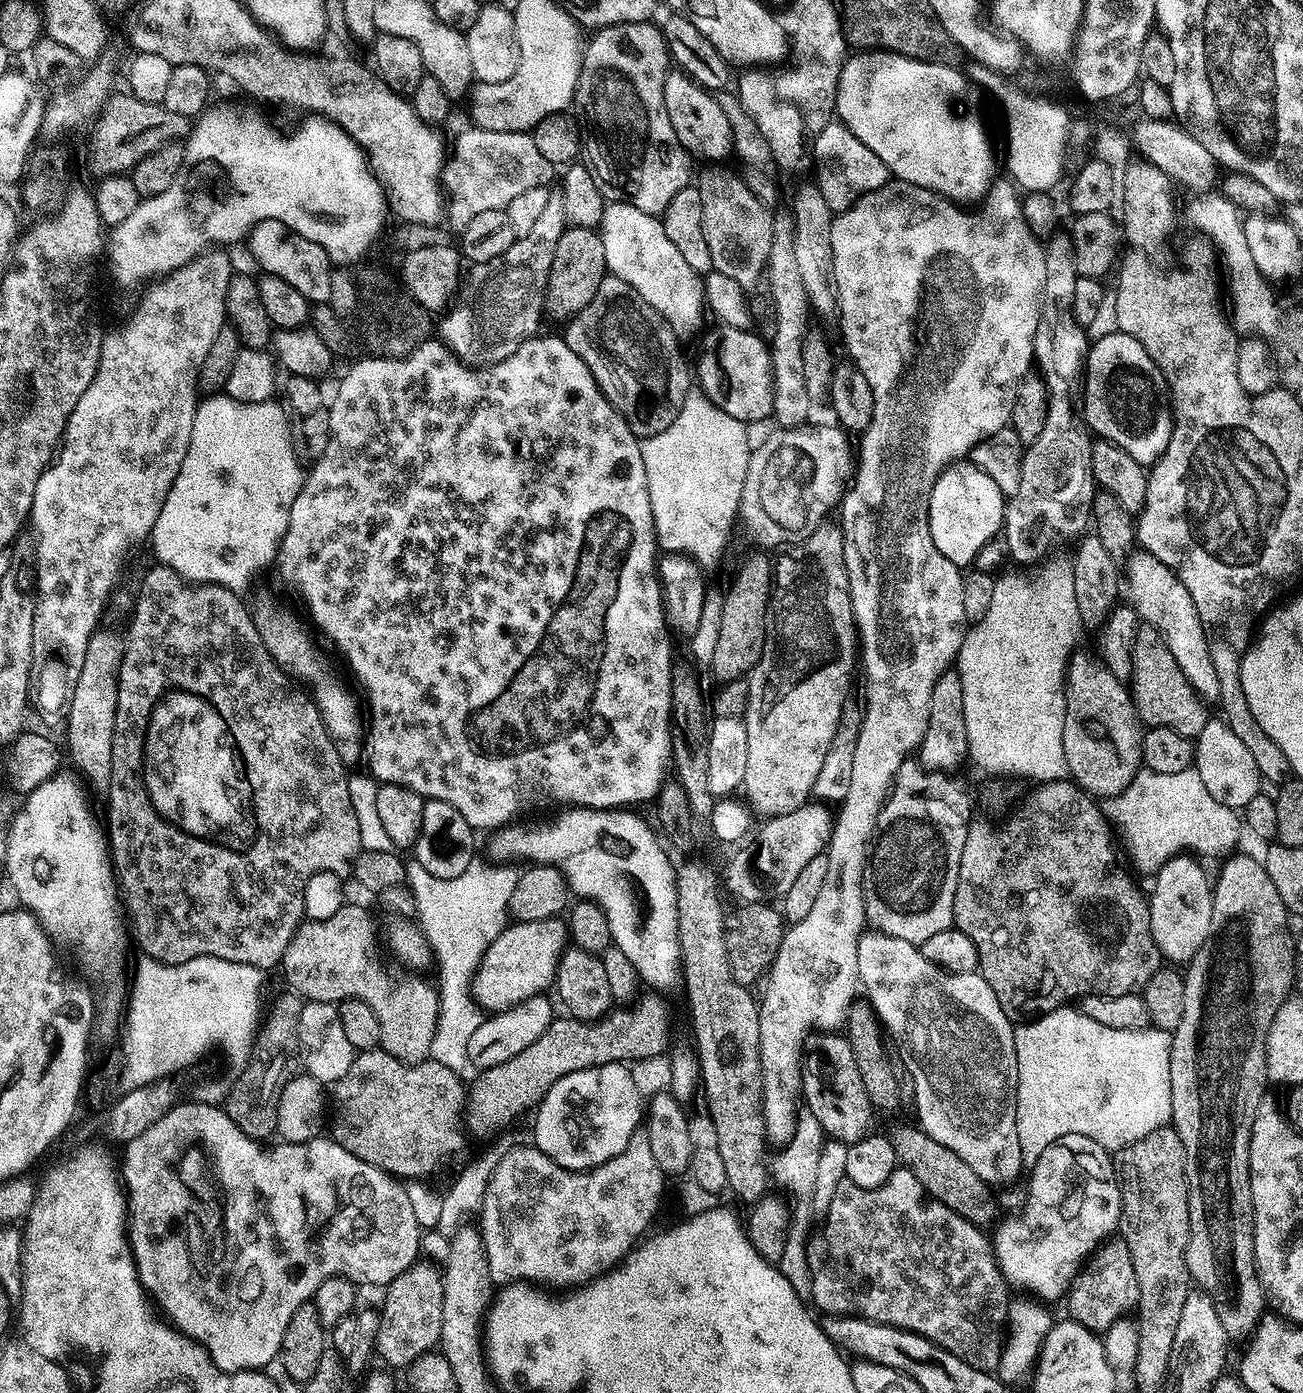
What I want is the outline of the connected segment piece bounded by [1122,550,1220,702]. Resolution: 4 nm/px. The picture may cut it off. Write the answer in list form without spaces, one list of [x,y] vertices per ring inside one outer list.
[[[1136,550],[1136,553],[1129,558],[1128,565],[1125,568],[1123,565],[1122,576],[1126,581],[1126,596],[1128,592],[1129,598],[1132,599],[1129,600],[1130,607],[1134,609],[1137,617],[1164,635],[1170,654],[1174,654],[1174,662],[1182,666],[1182,672],[1195,686],[1196,692],[1205,701],[1219,701],[1218,674],[1214,671],[1210,646],[1200,625],[1194,598],[1190,598],[1190,590],[1186,590],[1186,586],[1182,586],[1176,573],[1170,571],[1158,558],[1154,558],[1154,554],[1143,550]]]

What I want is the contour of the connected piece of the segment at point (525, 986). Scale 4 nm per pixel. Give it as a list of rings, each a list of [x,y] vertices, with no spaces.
[[[555,916],[509,923],[485,950],[472,980],[472,994],[477,1004],[485,1013],[491,1014],[531,996],[547,993],[553,987],[560,955],[569,940],[567,923]]]

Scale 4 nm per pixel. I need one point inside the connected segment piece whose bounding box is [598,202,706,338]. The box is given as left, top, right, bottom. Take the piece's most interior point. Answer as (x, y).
(637, 250)

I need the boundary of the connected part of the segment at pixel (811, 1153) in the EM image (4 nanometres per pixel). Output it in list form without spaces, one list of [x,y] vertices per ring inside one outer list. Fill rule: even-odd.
[[[811,1118],[802,1124],[802,1130],[796,1130],[791,1139],[783,1145],[776,1158],[770,1162],[770,1172],[776,1181],[778,1177],[784,1176],[777,1181],[777,1185],[792,1192],[791,1218],[787,1230],[787,1238],[784,1242],[784,1251],[776,1263],[777,1268],[783,1274],[800,1300],[805,1302],[812,1299],[812,1275],[810,1274],[808,1260],[808,1242],[811,1239],[814,1228],[815,1216],[812,1210],[812,1194],[814,1192],[814,1177],[817,1174],[817,1163],[820,1151],[826,1141],[822,1126],[818,1126],[818,1118]],[[813,1224],[813,1228],[812,1228]]]

